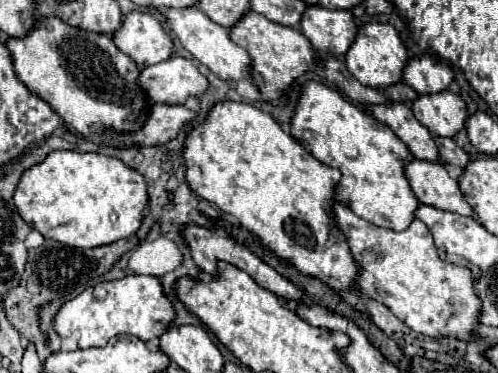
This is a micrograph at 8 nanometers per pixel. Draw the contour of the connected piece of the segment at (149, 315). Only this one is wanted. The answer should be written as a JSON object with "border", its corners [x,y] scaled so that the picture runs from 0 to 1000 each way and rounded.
{"border":[[[255,737],[231,753],[207,753],[187,769],[175,769],[151,802],[127,812],[127,823],[106,850],[110,893],[127,903],[155,903],[159,936],[211,930],[231,898],[271,898],[283,914],[319,903],[347,861],[351,834],[343,807],[323,775],[315,743],[291,737]]]}

